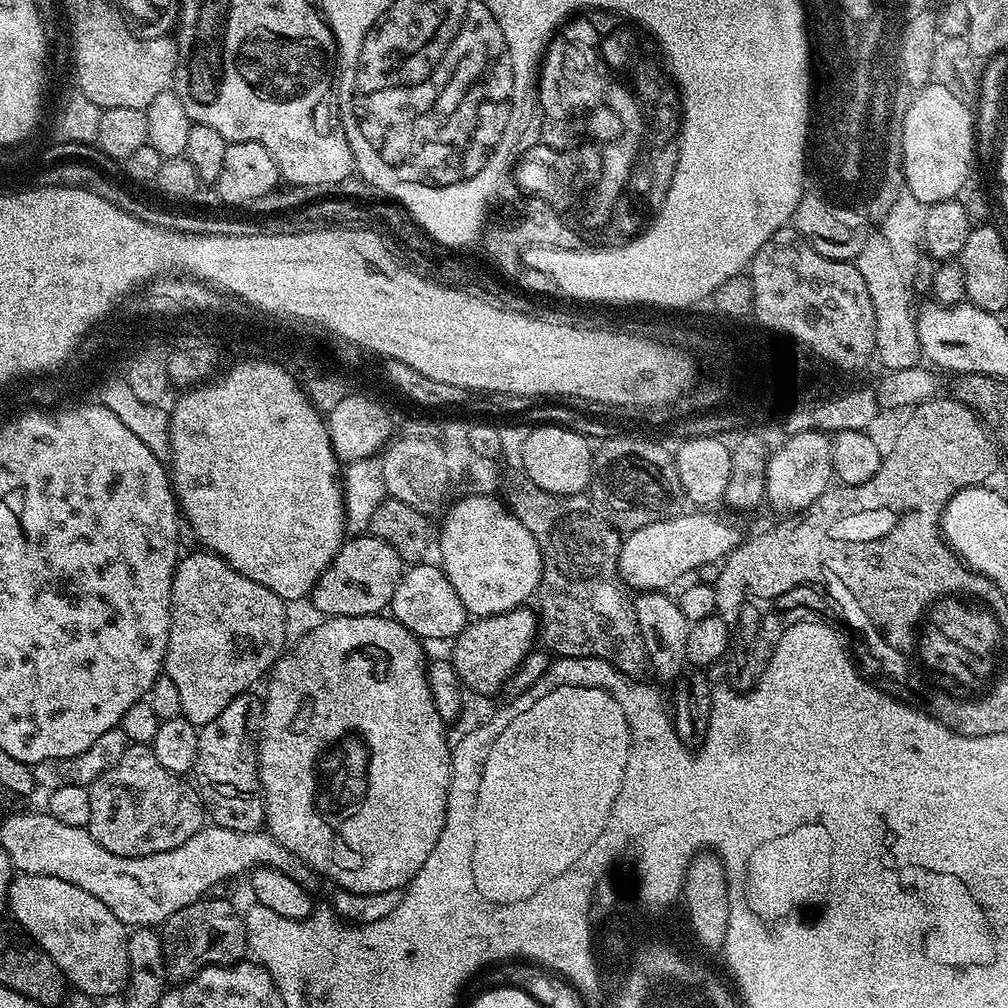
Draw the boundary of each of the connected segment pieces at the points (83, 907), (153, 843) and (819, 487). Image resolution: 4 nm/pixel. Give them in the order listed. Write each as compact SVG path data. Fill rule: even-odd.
M16 874L8 888L7 911L13 912L21 924L19 927L54 958L65 981L75 991L93 998L123 993L128 982L129 929L107 906L98 902L94 894L86 894L86 890L74 886L74 882L62 882L62 878Z
M129 743L126 754L118 758L118 762L106 774L102 774L88 788L90 794L90 822L87 830L110 854L119 856L149 856L162 854L166 850L174 850L186 842L186 838L194 838L200 828L205 827L206 813L200 794L187 779L177 773L166 770L158 758L154 758L151 747L146 744Z
M806 432L788 436L777 452L773 451L764 467L764 498L767 507L780 514L799 514L827 492L834 480L832 442L825 433Z

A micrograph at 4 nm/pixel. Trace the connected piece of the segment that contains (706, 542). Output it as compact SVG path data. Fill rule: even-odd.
M688 511L679 516L650 522L650 526L642 526L621 539L616 571L629 589L636 588L637 593L668 590L675 580L683 581L687 572L723 561L741 543L739 530L730 521L715 516L712 513L715 511Z

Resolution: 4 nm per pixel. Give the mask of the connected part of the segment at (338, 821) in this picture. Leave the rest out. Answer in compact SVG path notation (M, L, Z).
M377 614L374 616L329 616L321 619L319 622L321 624L317 628L310 629L293 648L291 645L281 655L280 659L272 665L270 675L266 680L266 685L268 684L268 697L262 700L262 708L264 704L264 733L259 733L258 747L256 749L256 777L260 779L260 794L264 801L264 824L268 833L280 842L282 846L286 846L286 850L290 850L290 854L294 854L304 864L308 864L325 881L333 880L337 884L335 886L337 889L353 892L358 895L403 890L412 881L414 874L418 874L418 870L422 870L422 862L426 862L426 858L430 858L430 850L434 850L434 845L438 842L438 834L442 834L442 826L446 822L448 787L450 786L450 778L452 777L452 748L450 747L450 740L448 744L447 734L444 733L446 731L444 720L438 714L438 710L434 710L434 698L428 685L428 669L426 667L426 659L424 660L425 645L419 636L415 636L413 632L406 630L406 626L402 626L388 614Z

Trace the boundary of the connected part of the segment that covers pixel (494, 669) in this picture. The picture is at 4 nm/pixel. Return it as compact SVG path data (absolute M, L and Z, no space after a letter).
M521 606L497 616L481 616L473 619L468 627L456 637L451 645L451 648L453 648L450 659L452 665L456 668L456 673L461 678L463 687L469 693L472 691L477 692L480 696L494 695L507 682L508 675L527 658L532 643L538 640L538 616L537 613L532 613L530 609L531 607Z

